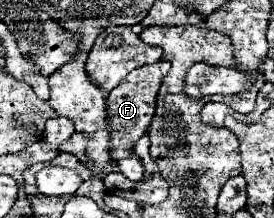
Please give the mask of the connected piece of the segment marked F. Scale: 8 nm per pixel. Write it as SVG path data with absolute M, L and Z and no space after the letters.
M159 60L151 66L137 68L131 74L127 74L117 88L113 88L109 92L109 98L107 98L107 126L109 126L109 134L111 134L109 136L109 142L111 142L109 156L119 166L119 172L125 174L129 180L143 178L143 166L131 150L151 124L151 118L155 114L155 98L157 98L159 86L161 86L165 74L169 72L169 68L171 68L171 64L167 60Z

